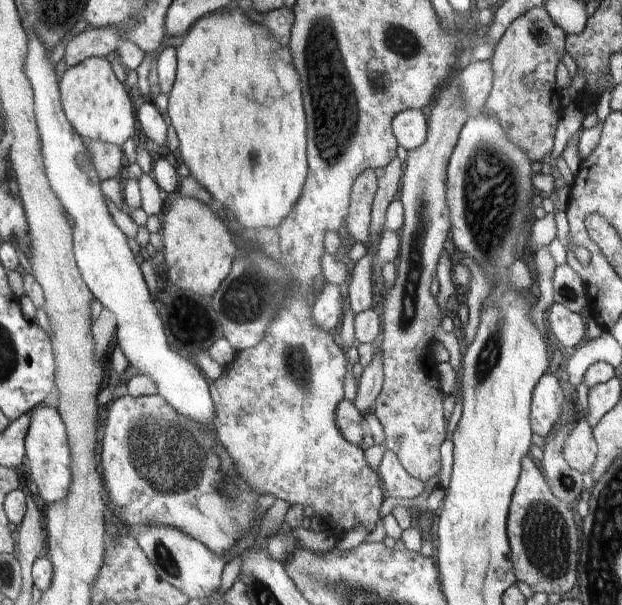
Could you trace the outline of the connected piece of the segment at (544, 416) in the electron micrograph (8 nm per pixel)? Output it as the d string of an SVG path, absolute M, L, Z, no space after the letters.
M546 373L540 377L534 388L531 405L532 430L545 438L558 422L564 406L564 390L554 375Z

